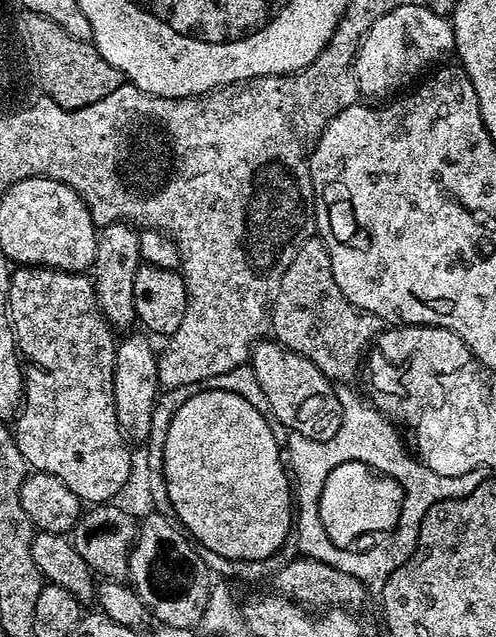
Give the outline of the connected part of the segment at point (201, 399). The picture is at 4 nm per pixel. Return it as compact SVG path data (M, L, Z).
M208 388L196 391L190 399L182 402L182 406L172 416L170 430L166 434L164 477L168 483L168 497L176 511L177 521L183 525L187 535L200 548L209 548L214 550L214 554L222 554L231 560L272 560L276 553L289 543L290 533L294 528L294 492L290 487L290 476L286 471L285 461L282 459L281 441L272 433L269 417L258 414L258 410L254 410L254 406L250 406L250 402L246 402L238 394L230 394L226 390L217 388Z

